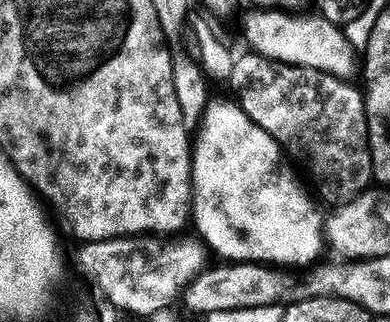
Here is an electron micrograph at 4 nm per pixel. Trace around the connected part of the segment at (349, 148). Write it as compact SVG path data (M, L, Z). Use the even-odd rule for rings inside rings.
M247 51L233 60L227 84L236 92L234 97L240 110L274 138L301 170L304 168L312 176L326 200L348 201L373 184L364 94L352 86L351 80L310 67L271 61Z

